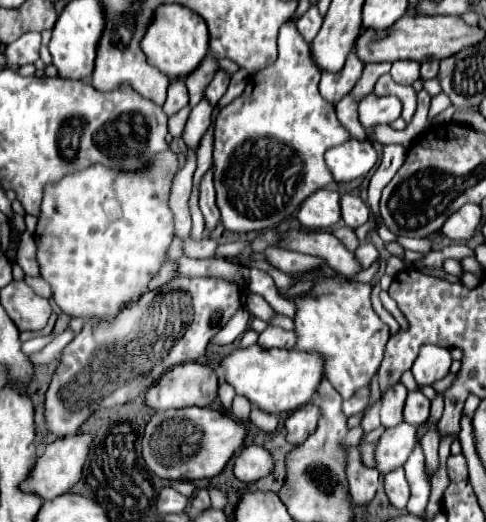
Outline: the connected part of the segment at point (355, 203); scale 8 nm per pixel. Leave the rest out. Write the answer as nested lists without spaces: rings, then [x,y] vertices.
[[[353,193],[341,195],[341,213],[345,225],[351,229],[357,229],[369,221],[369,207],[361,201],[361,197]]]

